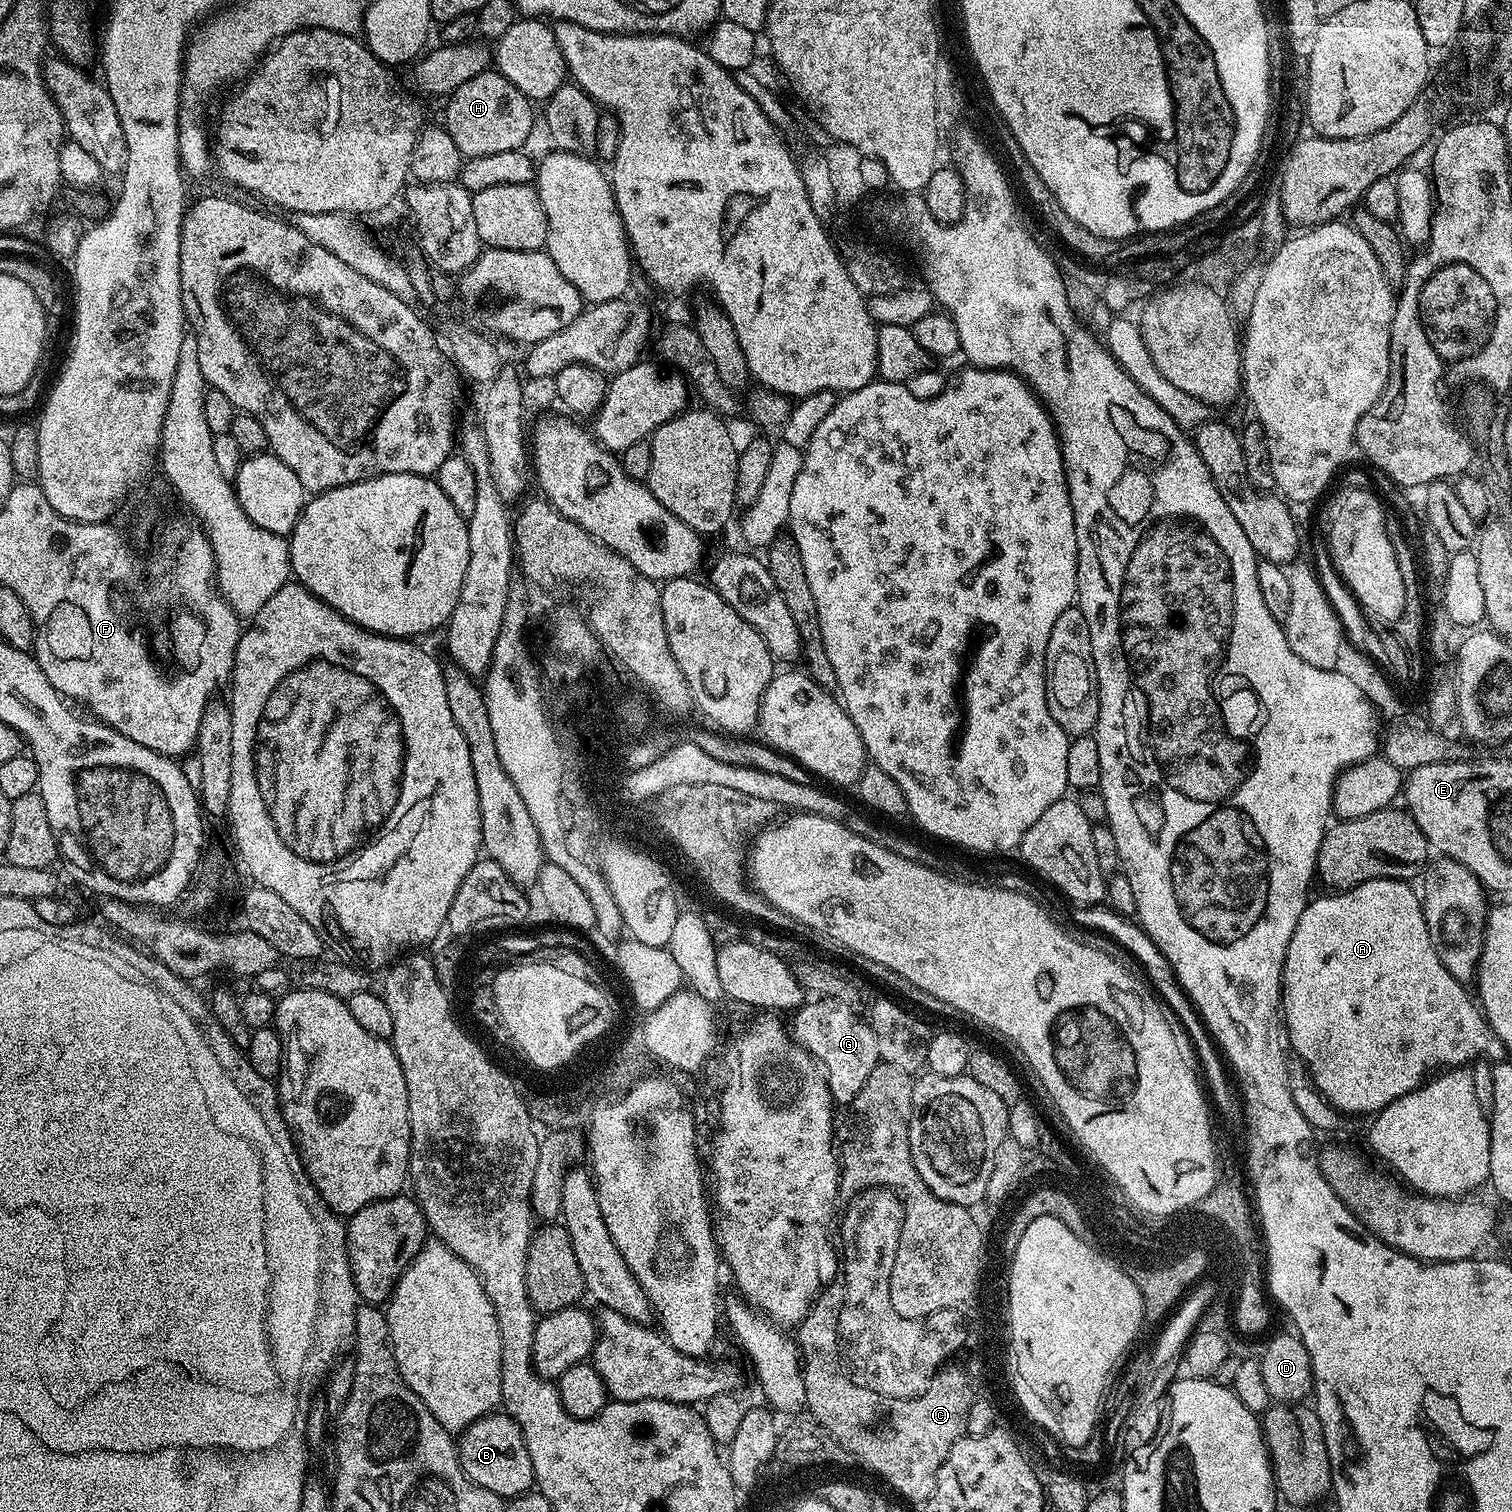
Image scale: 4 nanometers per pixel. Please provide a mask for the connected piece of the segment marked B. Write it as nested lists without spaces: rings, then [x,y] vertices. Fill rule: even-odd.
[[[503,1410],[488,1413],[487,1416],[478,1418],[466,1429],[459,1433],[458,1451],[460,1453],[460,1465],[462,1470],[478,1486],[498,1494],[501,1498],[522,1496],[529,1491],[534,1484],[534,1466],[530,1462],[530,1450],[526,1450],[526,1442],[520,1427]]]

